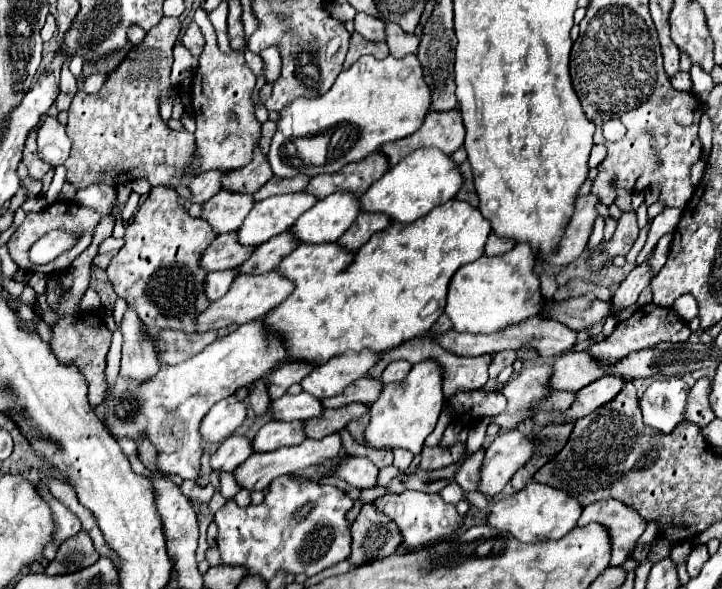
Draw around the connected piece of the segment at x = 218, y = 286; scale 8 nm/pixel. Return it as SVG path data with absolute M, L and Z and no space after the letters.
M226 269L226 271L212 271L206 275L206 295L210 301L218 301L226 291L230 289L232 281L236 279L238 271L236 269Z

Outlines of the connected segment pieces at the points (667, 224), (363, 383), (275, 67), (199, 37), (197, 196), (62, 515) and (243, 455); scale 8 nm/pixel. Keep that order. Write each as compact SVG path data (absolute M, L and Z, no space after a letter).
M666 207L660 215L654 217L652 227L650 227L650 231L648 231L648 241L646 241L646 245L642 247L642 251L638 253L636 263L642 263L642 261L648 257L648 253L656 247L658 239L660 239L664 233L674 233L674 227L678 225L680 215L682 215L682 209L670 209L670 207Z
M366 377L366 379L358 379L358 383L352 383L344 393L340 395L334 395L330 399L324 399L324 407L344 407L344 405L350 405L354 401L360 401L360 403L374 403L378 399L378 395L382 393L382 381L378 379L372 379L372 377Z
M272 45L272 47L264 49L264 51L260 53L260 57L262 57L264 63L266 63L266 71L264 71L266 81L268 81L268 83L274 83L274 81L278 79L278 75L280 75L280 67L282 67L282 57L280 57L278 45Z
M192 21L190 25L188 25L188 29L184 31L184 35L182 35L182 43L184 43L184 47L188 49L188 51L192 51L192 55L198 59L200 57L200 53L202 53L202 47L204 47L204 35L202 35L202 31L200 31L200 27Z
M212 169L196 175L194 181L190 183L194 203L204 203L210 197L214 197L222 189L222 177L224 177L224 171L220 169Z
M40 485L38 491L40 491L40 495L50 503L52 513L54 513L54 519L56 519L56 523L58 523L58 531L56 531L56 537L54 537L54 545L46 547L46 557L52 559L54 553L56 553L56 549L58 549L58 545L60 545L64 539L68 539L68 537L72 537L72 535L76 535L76 533L80 531L80 521L78 521L78 517L76 517L72 511L68 511L60 501L56 501L56 499L48 493L48 489L46 489L44 485Z
M230 435L224 439L218 447L218 451L212 455L210 465L216 471L234 471L238 469L250 455L254 455L252 441L244 435Z

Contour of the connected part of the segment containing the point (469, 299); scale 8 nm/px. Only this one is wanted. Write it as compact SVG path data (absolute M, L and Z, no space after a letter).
M514 247L504 255L482 255L480 259L460 267L448 289L446 315L452 321L452 329L458 333L490 335L536 317L544 307L544 299L540 293L540 281L532 271L534 261L536 255L530 247Z

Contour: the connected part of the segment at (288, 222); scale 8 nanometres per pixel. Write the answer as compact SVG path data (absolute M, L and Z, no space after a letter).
M306 191L272 195L264 201L258 201L238 229L238 241L254 247L262 245L270 237L288 231L298 221L298 217L312 209L316 203L318 197Z

